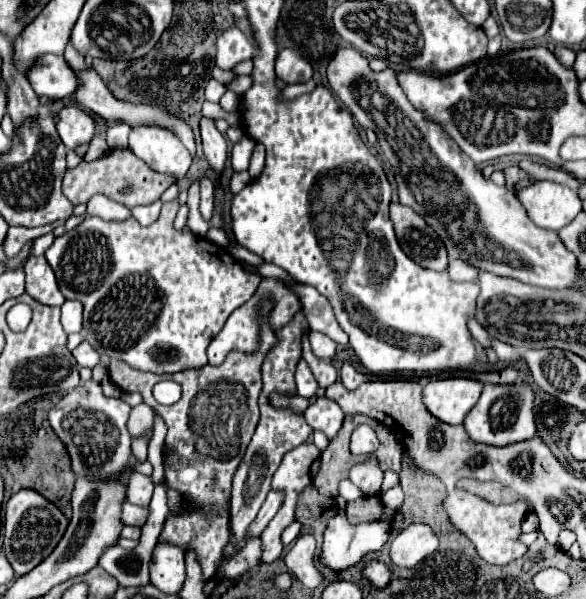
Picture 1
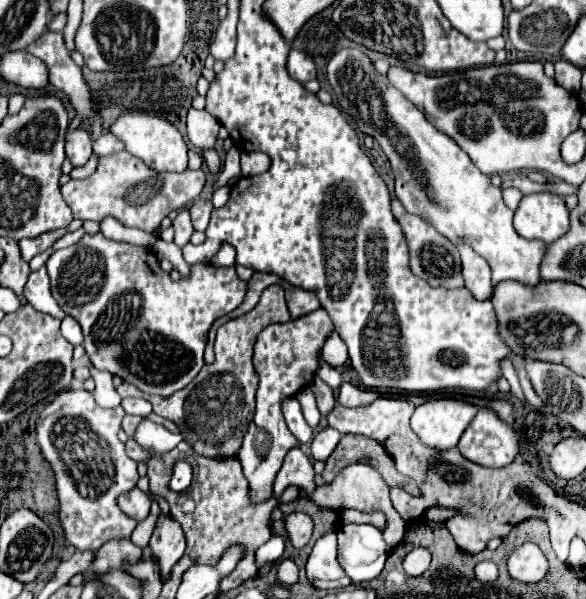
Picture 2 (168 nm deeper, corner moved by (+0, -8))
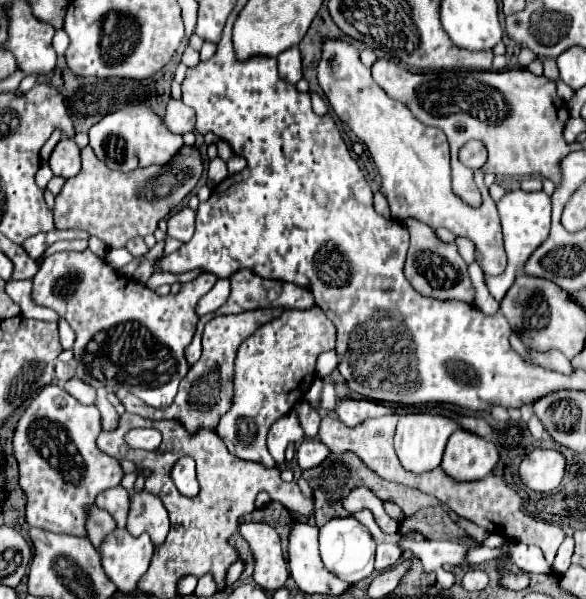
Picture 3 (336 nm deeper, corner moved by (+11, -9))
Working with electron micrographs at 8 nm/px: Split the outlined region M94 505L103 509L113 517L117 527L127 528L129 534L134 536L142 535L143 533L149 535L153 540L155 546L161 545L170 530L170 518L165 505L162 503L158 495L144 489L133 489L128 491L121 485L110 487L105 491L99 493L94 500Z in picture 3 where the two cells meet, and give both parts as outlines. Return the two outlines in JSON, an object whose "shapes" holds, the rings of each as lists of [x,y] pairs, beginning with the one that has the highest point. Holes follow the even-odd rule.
{"shapes":[[[[121,485],[110,487],[97,495],[94,505],[109,512],[117,527],[126,528],[130,505],[130,491],[124,489]]],[[[144,489],[130,492],[126,528],[134,536],[149,535],[155,546],[161,545],[170,530],[170,518],[158,495]]]]}

